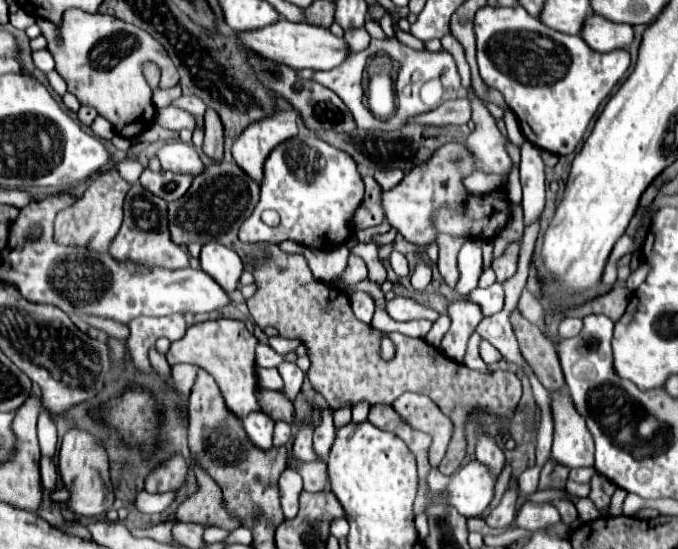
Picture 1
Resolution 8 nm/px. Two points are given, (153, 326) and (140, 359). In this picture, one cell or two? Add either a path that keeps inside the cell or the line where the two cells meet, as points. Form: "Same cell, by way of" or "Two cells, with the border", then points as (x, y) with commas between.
Same cell, by way of (137, 338)

